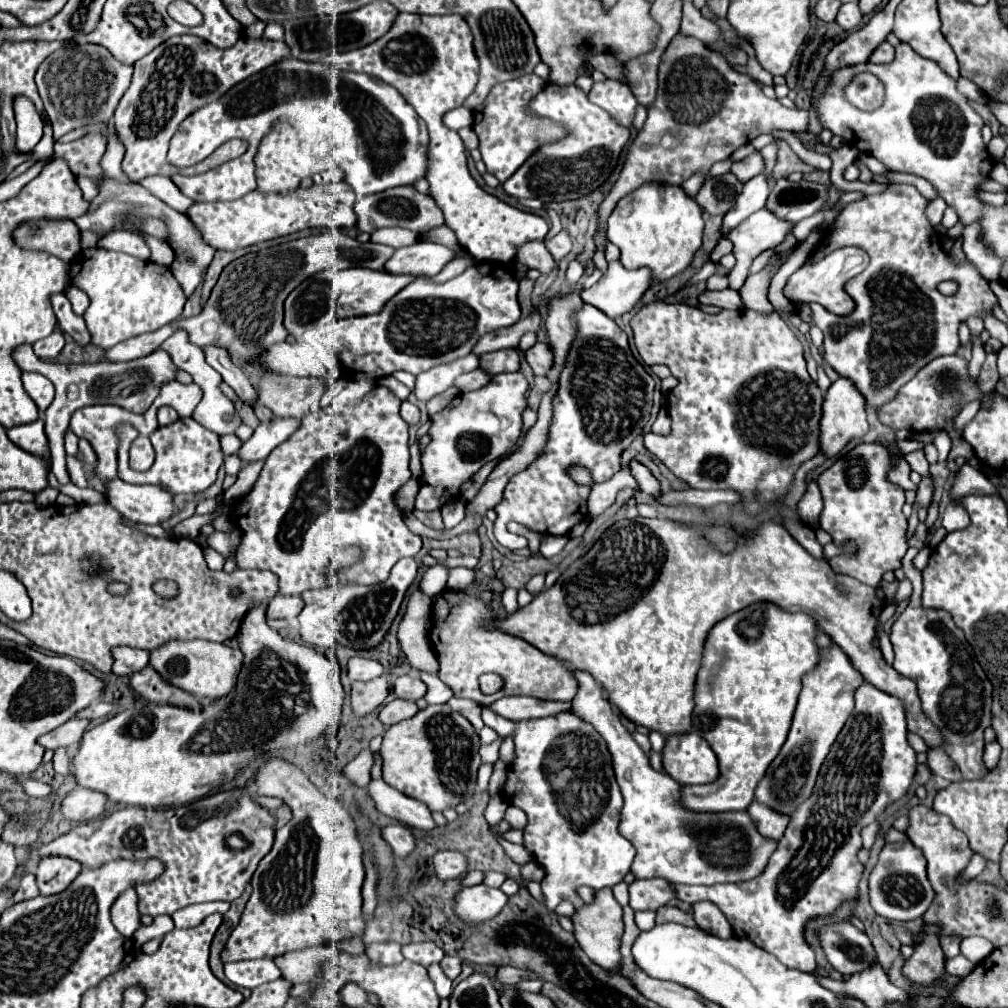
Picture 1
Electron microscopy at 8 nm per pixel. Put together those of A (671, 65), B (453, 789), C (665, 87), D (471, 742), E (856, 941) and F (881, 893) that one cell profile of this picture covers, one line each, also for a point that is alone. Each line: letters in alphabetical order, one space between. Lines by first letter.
A C
B D
E
F

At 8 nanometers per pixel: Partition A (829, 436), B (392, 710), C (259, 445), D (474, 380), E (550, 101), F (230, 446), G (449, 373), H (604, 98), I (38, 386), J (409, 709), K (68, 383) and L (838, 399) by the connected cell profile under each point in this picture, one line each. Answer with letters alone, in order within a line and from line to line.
A L
B J
C
D
E
F
G
H
I
K

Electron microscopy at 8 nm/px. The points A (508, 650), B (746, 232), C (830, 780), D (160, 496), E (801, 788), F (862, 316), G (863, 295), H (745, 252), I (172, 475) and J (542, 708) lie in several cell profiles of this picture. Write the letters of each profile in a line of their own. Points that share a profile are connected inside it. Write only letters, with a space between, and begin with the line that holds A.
A
B H
C
D
E
F G
I
J

